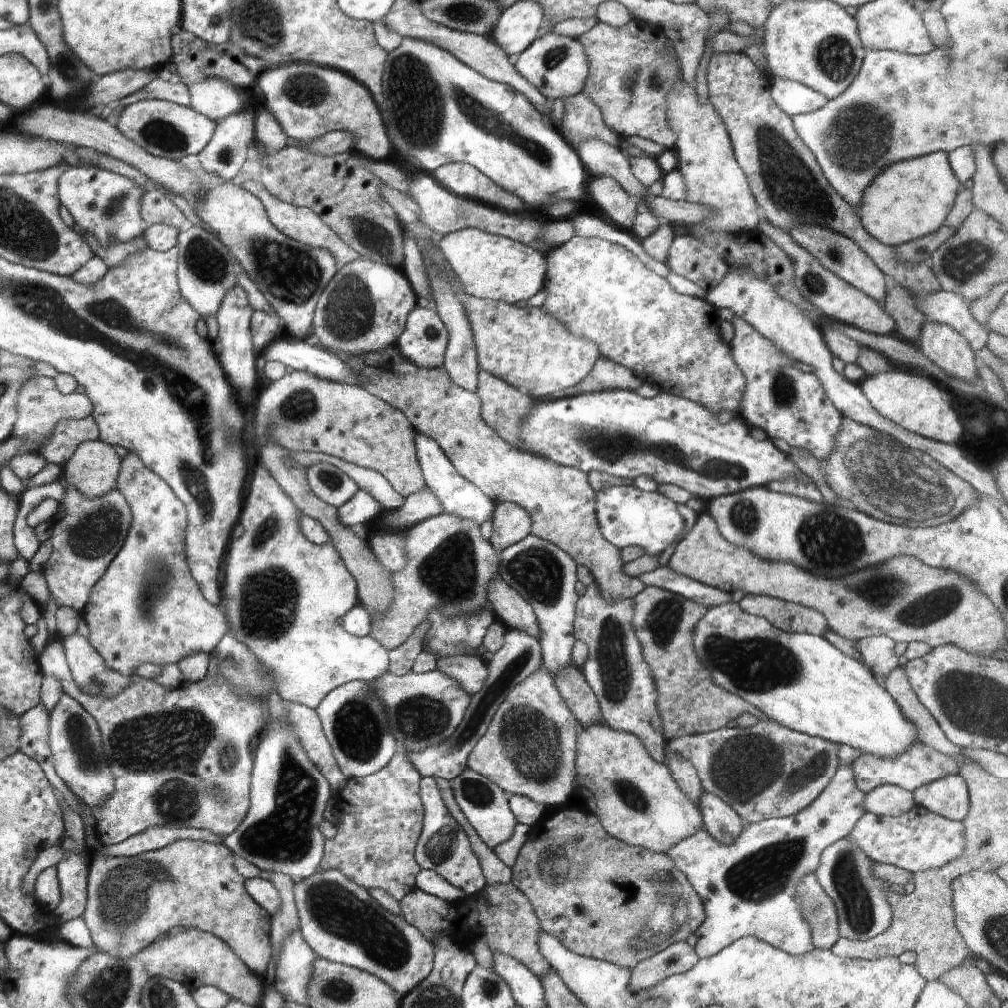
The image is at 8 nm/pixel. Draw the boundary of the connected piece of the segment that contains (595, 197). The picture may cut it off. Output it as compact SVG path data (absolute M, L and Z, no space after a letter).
M599 176L586 186L589 202L600 208L602 216L619 229L630 231L641 209L636 198L628 194L612 177Z

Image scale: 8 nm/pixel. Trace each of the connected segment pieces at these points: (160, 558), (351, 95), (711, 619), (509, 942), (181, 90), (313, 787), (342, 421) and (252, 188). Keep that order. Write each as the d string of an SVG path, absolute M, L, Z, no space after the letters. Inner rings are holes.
M130 450L121 458L117 489L126 494L126 498L130 498L130 506L134 506L134 530L130 530L130 542L126 542L126 550L117 554L118 558L114 557L114 566L110 566L110 570L106 570L106 574L98 580L90 594L89 604L82 610L83 619L89 628L88 642L112 670L131 677L142 664L178 664L190 654L210 655L229 632L228 624L224 611L204 598L190 574L185 548L186 507L174 494L174 490L154 474L136 456L136 452Z
M294 62L265 68L257 79L264 94L265 109L272 112L290 141L310 144L324 134L342 130L354 132L354 150L370 161L384 161L393 151L388 128L370 91L344 72L308 62Z
M730 602L708 609L696 622L692 646L696 658L710 672L710 678L716 686L750 702L768 718L786 728L828 740L837 747L847 744L861 750L863 755L872 754L886 760L896 760L910 746L920 744L916 726L906 720L883 683L864 663L846 656L823 636L778 630L764 617L748 614L740 608L739 603Z
M434 778L434 780L440 788L446 808L468 836L470 846L480 861L482 874L486 878L486 886L480 892L476 892L474 896L466 897L458 904L426 894L420 889L412 890L399 902L400 910L402 910L401 917L414 928L420 930L422 936L432 946L434 946L432 942L434 942L436 931L439 931L440 934L446 934L446 938L450 938L454 944L463 943L465 947L467 947L466 942L470 943L470 940L484 940L492 954L504 954L504 956L515 958L520 964L525 964L536 978L542 980L542 976L546 976L553 969L540 952L538 944L540 944L542 930L530 900L526 898L526 894L522 890L518 890L512 884L511 868L494 853L493 849L484 844L484 841L476 834L476 830L470 826L454 798L450 781L443 778Z
M156 78L151 80L148 86L144 86L142 90L121 98L119 105L124 108L141 100L152 99L173 102L185 107L190 107L191 103L189 87L182 81L175 78L169 81Z
M273 695L270 697L270 718L272 722L268 724L266 730L258 736L254 743L252 754L253 767L251 770L251 788L250 788L250 810L244 817L244 820L238 825L223 844L226 845L234 856L243 858L257 866L260 871L269 870L270 872L279 872L292 877L293 881L309 878L320 869L322 862L324 842L326 838L319 829L324 819L324 810L333 798L333 793L328 780L318 770L312 760L306 756L294 726L288 720L284 702L280 702L280 697Z
M294 370L270 386L261 387L255 406L255 439L250 443L254 459L266 444L280 444L288 452L324 453L362 468L372 468L404 498L426 485L416 458L416 430L410 421L400 410L358 385L328 382Z
M258 179L248 180L244 182L241 187L244 188L244 190L251 192L258 200L260 200L260 202L262 202L262 206L267 212L267 216L274 225L274 228L277 228L278 231L282 232L282 234L285 234L287 237L308 244L308 246L312 246L312 248L324 248L324 250L328 250L328 252L334 256L334 262L336 262L338 269L342 268L342 266L346 266L346 264L350 264L352 260L362 258L361 256L358 256L348 244L342 242L342 239L338 238L338 236L332 232L332 229L329 226L326 226L318 214L312 209L288 204L278 197L272 196L272 194L266 190L264 184Z

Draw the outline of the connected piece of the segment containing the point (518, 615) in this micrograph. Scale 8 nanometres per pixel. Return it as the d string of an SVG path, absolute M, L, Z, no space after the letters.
M500 574L488 584L488 600L496 618L505 626L526 630L526 634L539 638L540 628L532 607L500 578Z

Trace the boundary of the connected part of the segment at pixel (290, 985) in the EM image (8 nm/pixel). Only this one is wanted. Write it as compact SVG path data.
M294 930L282 942L282 950L276 960L274 986L285 1000L309 1006L308 982L312 980L316 958L300 930Z

